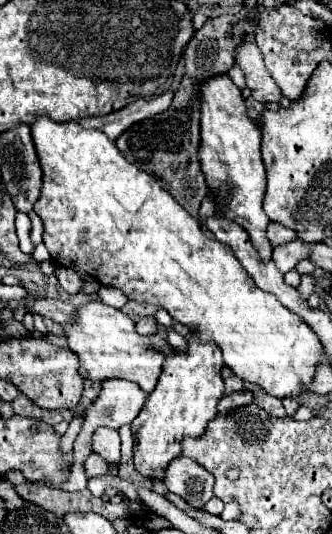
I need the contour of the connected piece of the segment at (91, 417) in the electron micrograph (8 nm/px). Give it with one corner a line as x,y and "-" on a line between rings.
109,379
109,381
103,381
103,387
101,387
101,393
99,397
95,399
95,403
87,409
87,417
85,417
85,423
83,423
83,429
81,433
77,435
75,439
75,447
73,447
73,453
75,453
75,463
71,467
71,475
67,477
67,483
63,483
61,489
65,491
83,491
87,489
87,477
85,477
85,469
83,469
83,461
91,455
91,435
97,427
105,425
105,427
111,427
111,429
119,429
127,423
131,423
139,411
143,409
145,405
145,399
147,399
147,393
139,389
139,385
131,383
131,381
123,381
123,379

